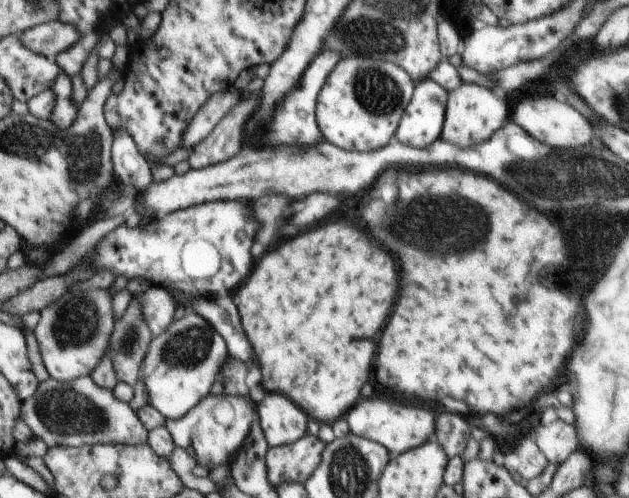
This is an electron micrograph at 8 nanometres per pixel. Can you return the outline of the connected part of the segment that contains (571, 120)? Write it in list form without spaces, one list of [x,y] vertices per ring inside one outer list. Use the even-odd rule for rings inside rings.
[[[552,94],[541,96],[541,98],[525,98],[517,104],[510,121],[519,126],[524,132],[527,132],[532,138],[535,138],[540,144],[549,146],[557,150],[567,148],[577,149],[593,138],[589,122],[565,102],[557,102]]]

